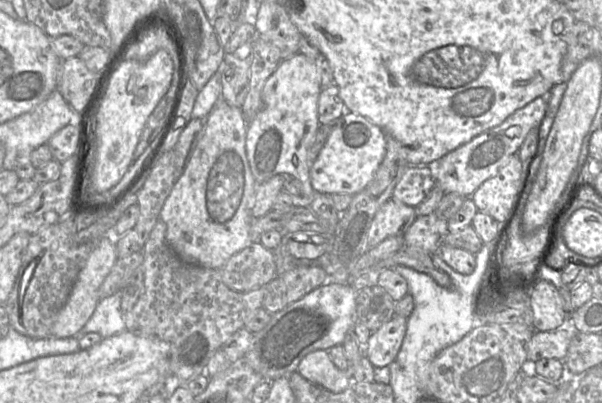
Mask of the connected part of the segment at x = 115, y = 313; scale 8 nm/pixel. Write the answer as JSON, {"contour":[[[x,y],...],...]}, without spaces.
{"contour":[[[122,291],[100,299],[91,318],[75,337],[79,340],[85,334],[98,333],[105,339],[126,331],[121,299]]]}

